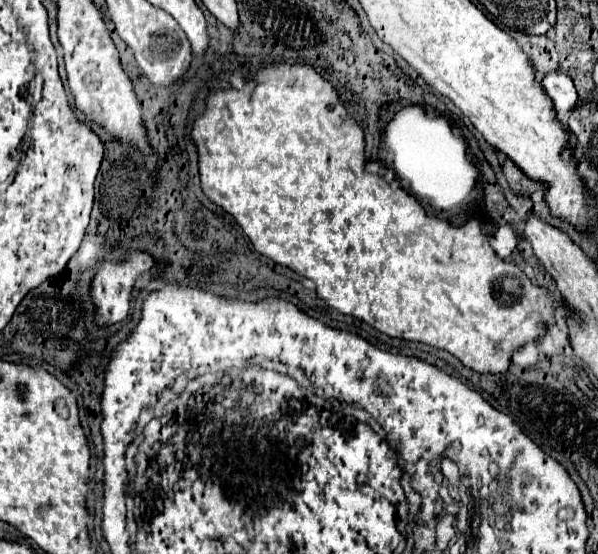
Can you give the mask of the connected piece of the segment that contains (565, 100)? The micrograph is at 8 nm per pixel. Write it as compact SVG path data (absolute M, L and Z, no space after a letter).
M553 71L553 73L543 77L541 85L543 85L545 93L551 97L559 119L567 121L569 111L573 111L575 105L579 103L579 97L577 97L577 91L573 87L571 77L567 73L563 73L563 71Z

